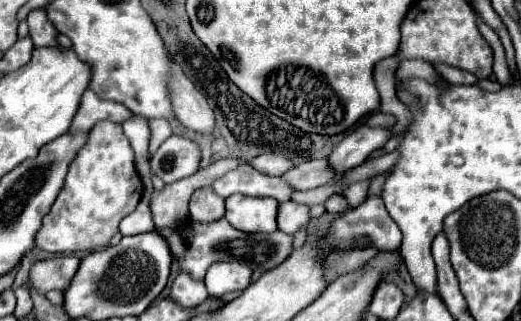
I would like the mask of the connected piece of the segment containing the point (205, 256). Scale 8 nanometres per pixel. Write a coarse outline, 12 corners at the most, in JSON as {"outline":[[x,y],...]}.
{"outline":[[224,218],[186,244],[180,270],[204,280],[212,262],[272,270],[294,250],[294,236],[248,234]]}

